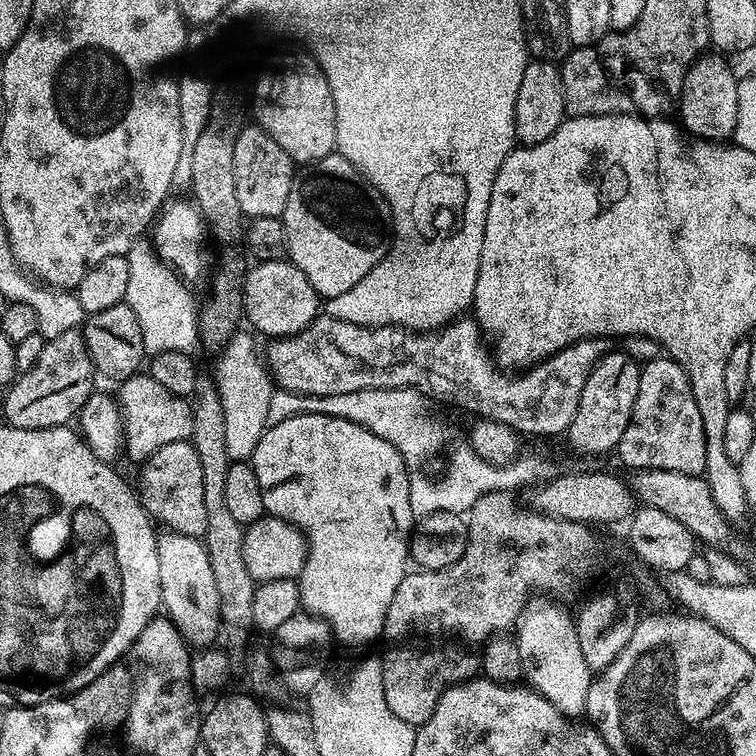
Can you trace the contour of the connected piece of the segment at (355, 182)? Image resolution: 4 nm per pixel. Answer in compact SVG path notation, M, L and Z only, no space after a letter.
M333 154L305 164L292 177L283 217L287 259L310 278L325 301L346 294L392 249L392 208L345 156Z

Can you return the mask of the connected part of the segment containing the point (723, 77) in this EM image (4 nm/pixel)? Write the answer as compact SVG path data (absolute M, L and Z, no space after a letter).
M705 54L696 57L686 74L678 105L678 120L685 132L698 140L728 142L732 140L738 116L738 76L732 73L725 57Z

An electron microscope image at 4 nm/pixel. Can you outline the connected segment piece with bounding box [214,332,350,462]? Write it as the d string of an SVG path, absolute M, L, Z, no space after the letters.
M237 332L219 351L216 362L214 383L222 398L222 408L226 425L226 450L229 459L244 462L251 459L257 448L261 435L268 424L286 422L286 418L294 418L298 414L333 415L331 404L348 404L350 397L346 394L330 394L329 396L307 396L297 392L287 392L284 388L276 388L265 361L255 350L253 338L243 332Z

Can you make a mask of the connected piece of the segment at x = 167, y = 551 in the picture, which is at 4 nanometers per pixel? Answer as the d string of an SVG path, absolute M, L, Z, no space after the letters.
M164 530L156 537L158 546L158 582L160 583L160 603L172 625L180 631L185 644L196 650L203 650L217 643L220 634L220 599L218 586L214 586L214 569L210 566L210 556L203 539L187 536L181 532Z

